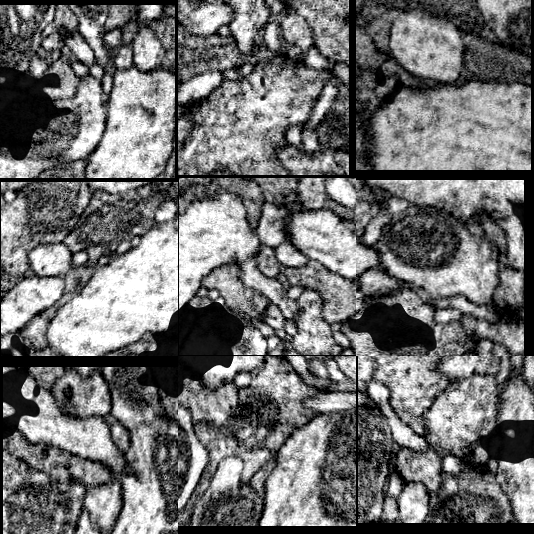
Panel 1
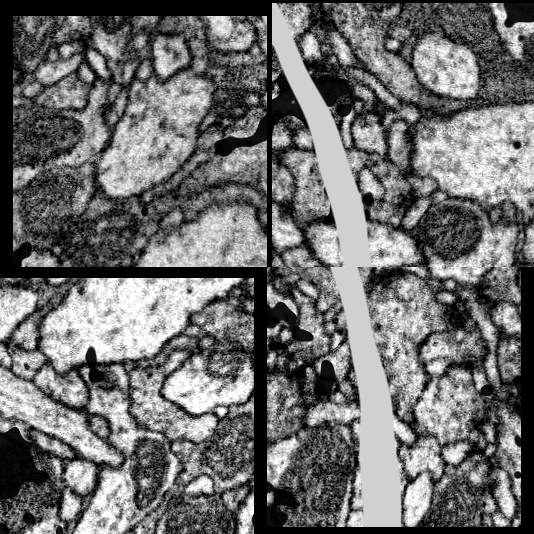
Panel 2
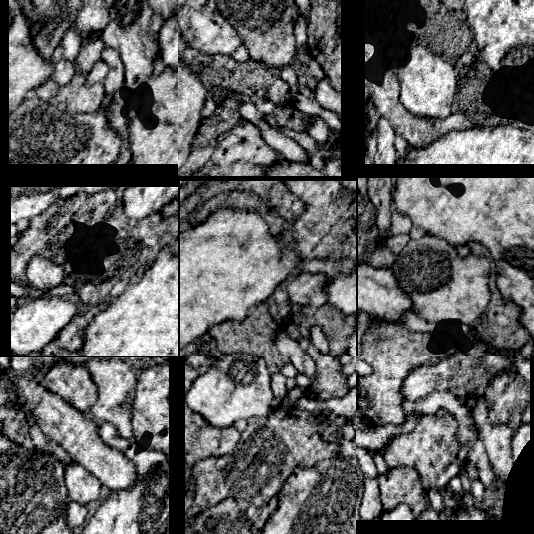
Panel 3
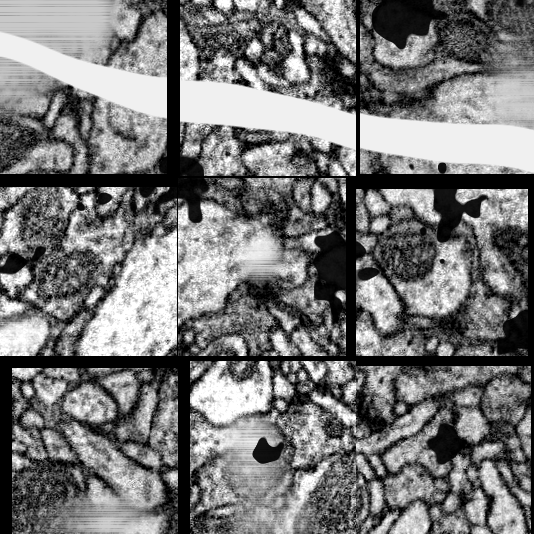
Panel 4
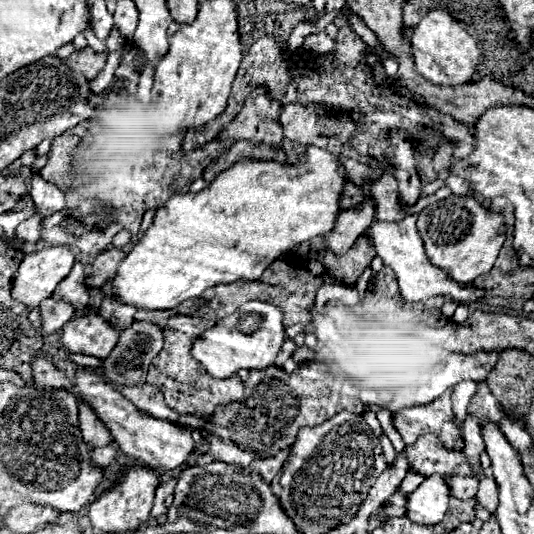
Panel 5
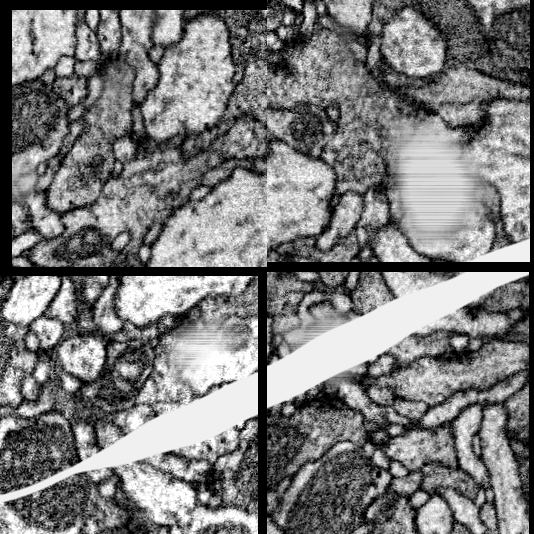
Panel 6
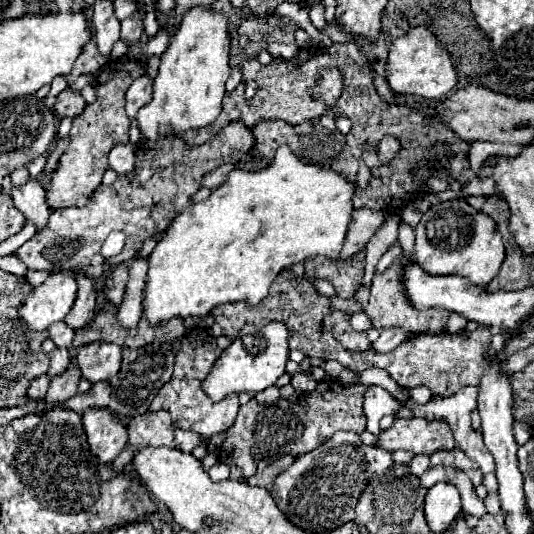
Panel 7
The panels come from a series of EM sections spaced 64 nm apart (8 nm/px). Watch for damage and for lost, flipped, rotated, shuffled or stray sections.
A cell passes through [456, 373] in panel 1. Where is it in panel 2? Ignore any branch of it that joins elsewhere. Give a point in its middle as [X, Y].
[461, 348]

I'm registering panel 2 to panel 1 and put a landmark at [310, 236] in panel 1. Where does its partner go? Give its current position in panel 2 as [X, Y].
[313, 240]

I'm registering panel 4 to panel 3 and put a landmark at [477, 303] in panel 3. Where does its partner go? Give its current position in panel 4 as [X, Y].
[457, 296]

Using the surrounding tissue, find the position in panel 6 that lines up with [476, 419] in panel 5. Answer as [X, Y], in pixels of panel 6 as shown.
[482, 443]

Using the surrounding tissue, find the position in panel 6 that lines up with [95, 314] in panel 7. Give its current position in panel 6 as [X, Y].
[80, 308]

